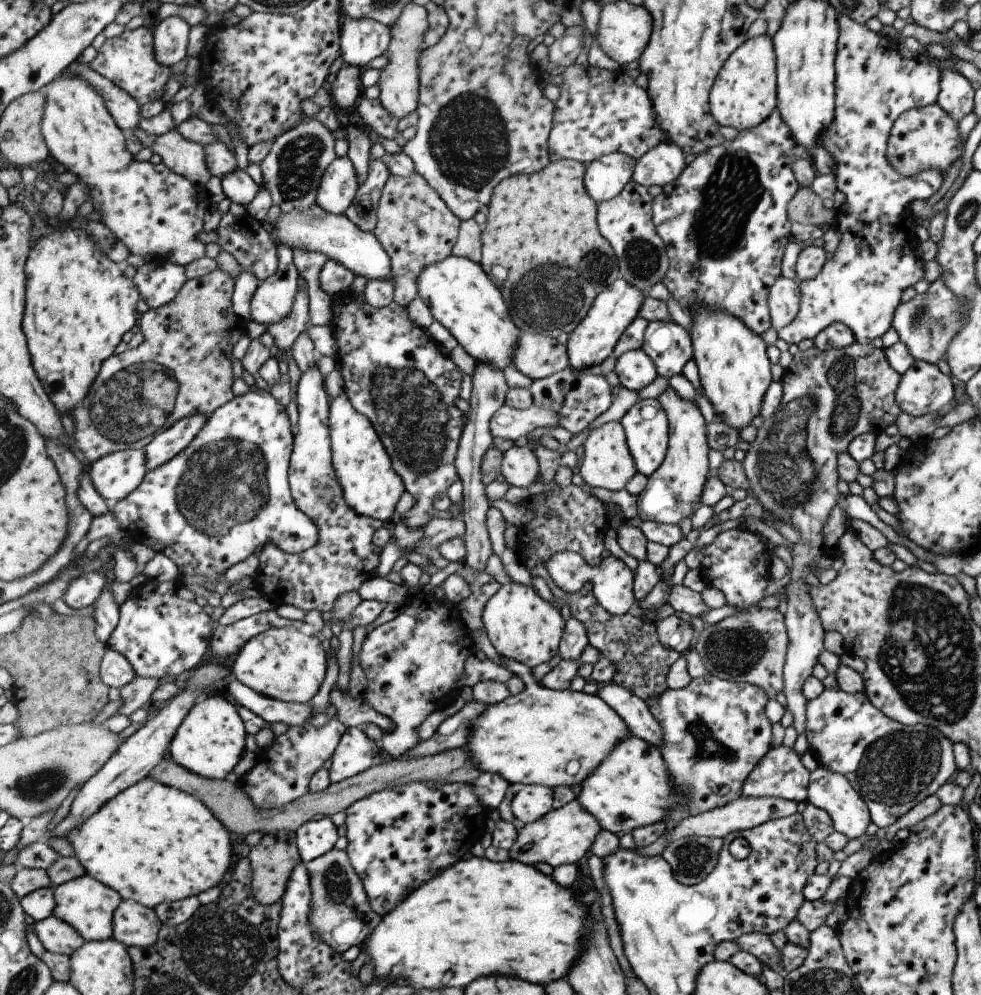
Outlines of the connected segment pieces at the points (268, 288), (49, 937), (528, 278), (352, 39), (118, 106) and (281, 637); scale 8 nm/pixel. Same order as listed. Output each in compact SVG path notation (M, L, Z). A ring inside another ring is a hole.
M273 234L279 268L270 278L261 280L261 285L251 300L251 319L260 324L271 325L285 320L291 314L295 298L299 294L299 270L294 262L294 250L280 244Z
M51 916L35 923L37 937L47 950L56 955L73 956L78 953L86 939L63 919Z
M561 160L552 161L547 169L541 170L534 174L517 174L503 180L499 184L498 189L494 191L494 197L490 203L488 221L483 230L483 258L481 264L486 274L494 280L499 288L502 290L502 296L506 298L507 306L510 307L511 319L514 320L515 326L519 328L522 333L541 334L552 338L559 338L561 334L571 335L571 332L581 324L581 322L590 313L594 306L595 298L603 293L615 280L621 278L619 258L615 253L614 247L609 243L609 240L603 236L599 229L598 214L599 203L587 191L586 186L587 164L580 161Z
M345 17L342 32L342 58L363 70L368 62L385 55L393 42L389 26L374 19Z
M75 62L66 70L75 70L77 74L83 74L83 78L90 79L95 84L95 90L106 99L107 108L121 130L129 133L140 126L140 122L143 120L142 107L122 87L113 84L109 78L95 72L89 64Z
M299 626L273 628L247 642L231 666L236 679L259 694L284 702L311 702L325 682L329 658L326 642L316 634L303 634Z

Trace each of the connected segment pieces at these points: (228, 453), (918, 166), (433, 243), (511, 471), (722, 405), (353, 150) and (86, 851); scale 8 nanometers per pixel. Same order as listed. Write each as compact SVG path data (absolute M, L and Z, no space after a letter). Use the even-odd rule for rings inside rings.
M261 386L259 390L248 391L241 396L233 398L227 405L221 407L213 415L208 418L205 428L201 433L171 462L163 465L162 468L155 468L153 472L149 472L146 478L143 478L142 485L134 493L129 494L123 501L112 503L113 516L119 520L123 535L130 541L145 544L156 554L162 553L169 556L179 566L179 570L184 575L201 575L206 580L215 583L219 580L224 581L224 574L235 564L247 560L251 554L259 555L259 552L265 548L265 544L273 542L278 548L291 554L305 553L307 550L315 547L319 542L318 524L313 518L310 518L295 503L295 498L290 488L290 465L292 455L294 454L295 436L293 426L287 408L273 398L269 388Z
M937 105L911 108L893 122L887 138L885 158L901 176L915 176L925 168L935 168L945 177L947 168L957 158L962 158L964 142L957 132L958 122L953 122Z
M415 172L409 178L390 175L380 201L378 224L374 234L394 260L394 301L399 306L410 306L419 297L419 274L427 266L451 257L453 246L459 240L461 222L442 196L419 173Z
M514 446L503 454L502 475L512 486L529 488L539 479L538 455L532 448Z
M704 303L693 304L688 310L691 326L685 329L703 395L724 424L737 431L745 429L758 415L761 398L772 382L766 345L757 332L749 330L741 318L733 314Z
M345 124L347 134L349 134L348 145L348 158L354 163L355 170L358 171L359 186L369 178L369 152L371 152L371 138L367 136L365 130L361 130L362 126Z
M155 778L141 780L109 800L105 806L99 808L99 812L73 828L68 840L75 848L75 858L85 868L87 875L117 890L124 900L153 909L166 901L176 902L191 896L199 897L205 890L217 886L233 864L233 840L227 826L201 799L179 790L178 787L155 782Z

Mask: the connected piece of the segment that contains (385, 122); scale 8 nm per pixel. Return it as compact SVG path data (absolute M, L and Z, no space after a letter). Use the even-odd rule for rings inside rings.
M363 97L357 107L357 112L363 123L380 137L394 139L399 136L399 118L395 118L393 114L390 114L379 98L369 100Z

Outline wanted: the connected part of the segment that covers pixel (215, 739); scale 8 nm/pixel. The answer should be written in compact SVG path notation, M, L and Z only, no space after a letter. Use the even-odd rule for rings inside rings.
M213 695L203 698L197 706L195 706L187 716L184 724L179 728L174 740L170 746L170 757L177 762L182 768L193 772L198 776L207 779L228 779L232 778L235 766L241 762L243 754L245 754L245 738L248 732L246 730L246 722L239 715L237 706L230 704L223 696Z

